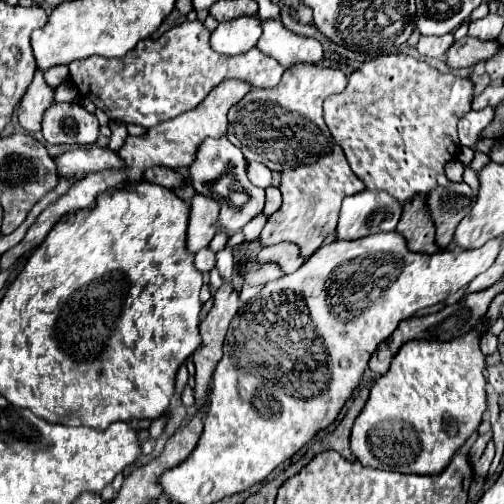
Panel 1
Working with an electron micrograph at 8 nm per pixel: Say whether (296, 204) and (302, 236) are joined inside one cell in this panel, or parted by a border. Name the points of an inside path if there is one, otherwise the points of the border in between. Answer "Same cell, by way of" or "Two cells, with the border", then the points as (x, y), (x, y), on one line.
Same cell, by way of (302, 230)

